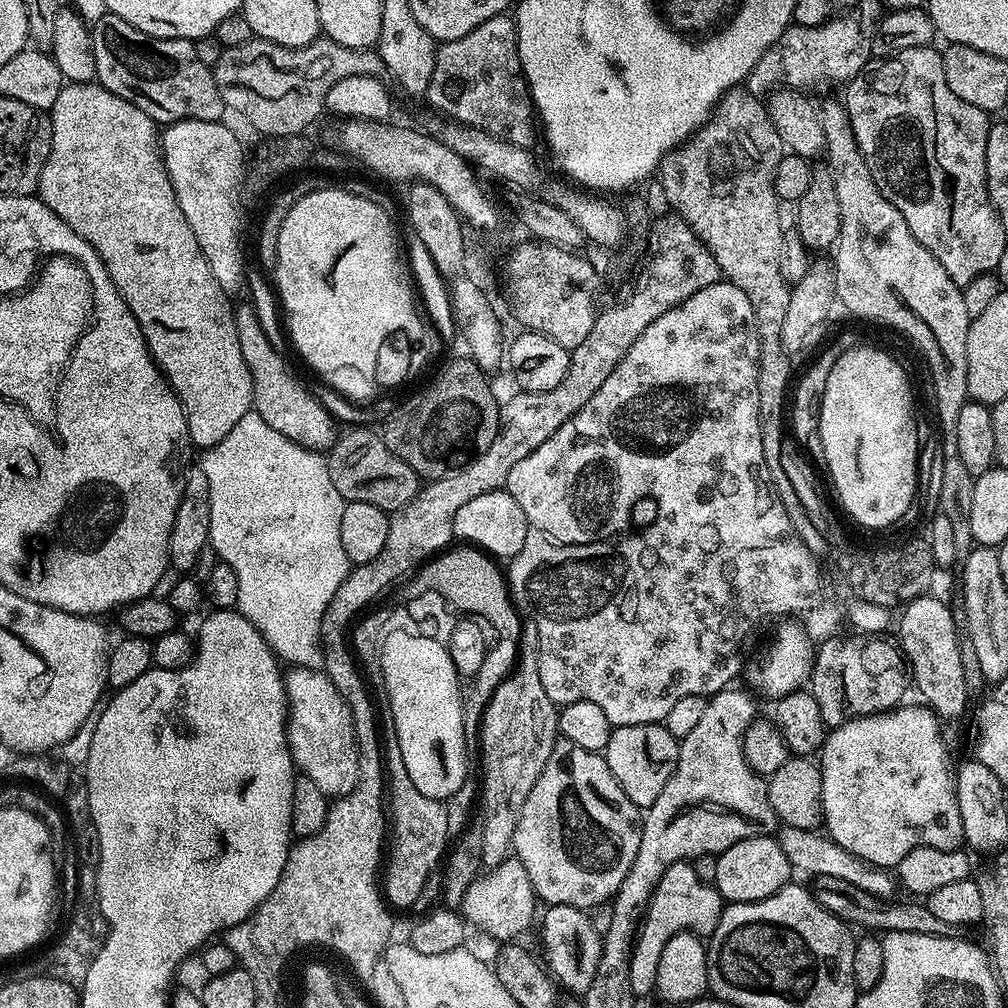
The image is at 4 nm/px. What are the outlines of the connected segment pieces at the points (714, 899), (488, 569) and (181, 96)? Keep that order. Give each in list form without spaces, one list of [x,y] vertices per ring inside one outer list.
[[[691,863],[671,864],[652,891],[652,899],[648,901],[648,907],[638,928],[636,943],[632,949],[633,996],[643,998],[647,992],[651,993],[655,989],[658,961],[662,958],[666,942],[670,942],[674,934],[690,932],[701,938],[712,936],[725,907],[726,901],[721,898],[720,893],[713,885],[698,878]]]
[[[475,546],[456,547],[449,547],[447,550],[431,557],[407,581],[409,584],[402,589],[402,595],[406,599],[412,600],[414,594],[424,592],[425,589],[435,589],[438,592],[443,592],[460,608],[467,608],[468,611],[472,611],[477,621],[484,623],[485,620],[492,627],[491,631],[496,636],[504,632],[504,636],[508,636],[508,648],[512,648],[512,640],[519,644],[522,616],[513,601],[505,573],[502,568],[496,565],[499,563],[489,553]]]
[[[110,11],[105,12],[102,18],[91,21],[90,27],[96,80],[106,90],[138,106],[138,110],[142,110],[151,120],[155,120],[157,125],[167,126],[183,120],[220,120],[222,114],[225,115],[224,99],[222,94],[218,94],[213,69],[207,68],[199,60],[193,41],[148,36]]]

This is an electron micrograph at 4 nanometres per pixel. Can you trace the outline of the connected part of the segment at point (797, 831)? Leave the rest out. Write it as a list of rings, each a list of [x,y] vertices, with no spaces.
[[[783,825],[775,833],[778,846],[782,846],[782,854],[786,854],[786,862],[790,862],[790,866],[797,873],[805,872],[809,878],[817,876],[825,876],[826,878],[842,878],[842,882],[850,882],[850,886],[858,886],[858,890],[866,890],[866,894],[871,896],[879,896],[888,898],[892,891],[897,891],[898,884],[894,879],[891,871],[883,868],[877,868],[875,864],[867,864],[866,861],[858,859],[854,854],[850,854],[842,846],[838,846],[838,842],[834,842],[832,837],[820,830],[811,828],[799,828],[798,826]]]

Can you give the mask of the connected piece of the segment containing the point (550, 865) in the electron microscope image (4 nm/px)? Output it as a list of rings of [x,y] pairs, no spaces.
[[[560,738],[538,782],[534,782],[534,790],[524,797],[515,826],[511,851],[515,859],[526,866],[526,874],[530,874],[532,889],[537,897],[548,906],[565,904],[592,910],[595,904],[607,905],[622,886],[638,854],[642,812],[634,806],[634,802],[630,802],[630,798],[626,798],[601,753],[582,750],[582,746],[574,746],[574,742]]]

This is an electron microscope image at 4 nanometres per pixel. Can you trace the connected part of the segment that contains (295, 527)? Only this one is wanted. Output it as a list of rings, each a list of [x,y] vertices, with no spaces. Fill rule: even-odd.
[[[255,411],[247,412],[239,420],[238,426],[234,426],[234,430],[230,430],[230,434],[226,434],[226,438],[222,438],[222,442],[207,449],[201,456],[204,457],[198,460],[198,467],[206,474],[206,482],[210,482],[210,534],[208,535],[210,548],[211,551],[214,550],[220,555],[217,557],[223,563],[228,564],[230,570],[234,570],[235,576],[238,577],[236,608],[240,615],[245,616],[255,626],[258,634],[262,634],[262,638],[268,643],[269,648],[281,661],[289,660],[289,665],[297,668],[323,669],[324,650],[320,646],[322,614],[326,610],[330,598],[334,598],[334,590],[338,590],[338,586],[342,586],[342,582],[350,571],[346,550],[342,550],[342,510],[346,501],[342,498],[342,494],[338,494],[334,482],[330,482],[327,459],[321,453],[303,448],[291,441],[290,438],[286,438],[284,434],[274,430],[274,427],[268,426]]]

